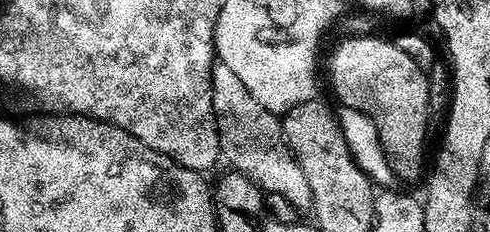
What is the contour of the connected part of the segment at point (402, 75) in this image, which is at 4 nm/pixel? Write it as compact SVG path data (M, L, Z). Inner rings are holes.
M348 38L345 42L338 43L336 51L332 54L332 86L336 89L341 104L357 110L360 114L365 114L372 121L372 126L380 137L380 146L384 149L393 172L400 178L416 178L424 166L424 137L428 134L428 78L429 75L422 68L418 68L418 64L414 64L414 60L410 60L410 56L406 56L406 52L402 52L402 48L398 48L395 41L389 39L387 42L384 38Z

